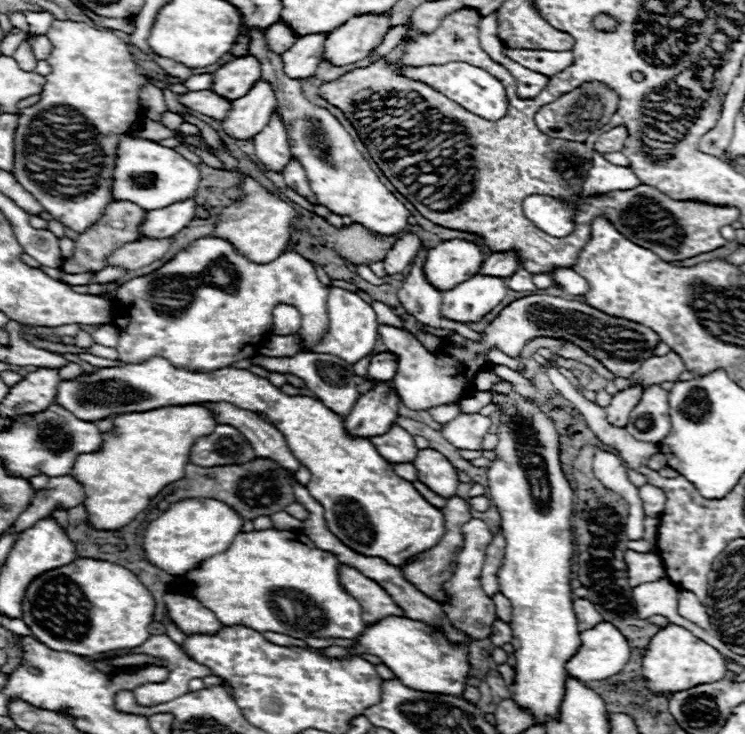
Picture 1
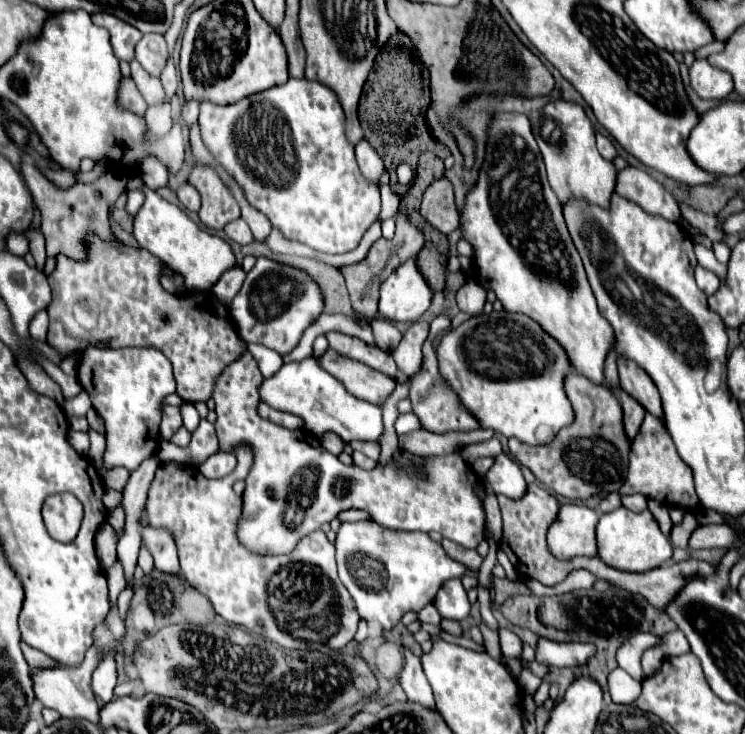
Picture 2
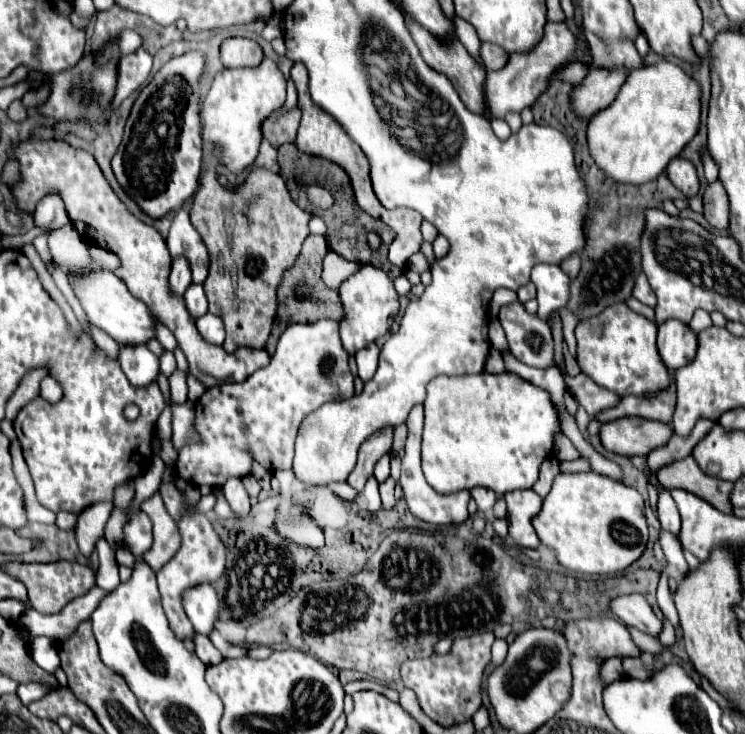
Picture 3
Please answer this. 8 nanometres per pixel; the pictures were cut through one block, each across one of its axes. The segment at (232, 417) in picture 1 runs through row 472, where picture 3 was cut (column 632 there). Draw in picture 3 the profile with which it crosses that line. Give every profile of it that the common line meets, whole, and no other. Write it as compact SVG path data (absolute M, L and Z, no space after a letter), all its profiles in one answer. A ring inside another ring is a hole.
M640 274L640 276L636 278L632 296L636 296L642 304L646 304L646 306L650 306L650 308L656 306L656 296L654 296L654 292L652 292L652 288L650 288L650 284L648 284L648 280L646 280L644 274Z

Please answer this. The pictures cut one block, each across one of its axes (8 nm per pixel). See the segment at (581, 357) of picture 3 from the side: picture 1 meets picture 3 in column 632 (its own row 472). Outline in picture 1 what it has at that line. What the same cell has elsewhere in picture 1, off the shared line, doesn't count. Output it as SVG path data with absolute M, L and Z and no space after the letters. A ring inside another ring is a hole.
M156 356L142 364L100 368L90 376L60 382L56 396L58 406L68 408L82 420L102 420L110 414L146 412L204 400L230 402L268 416L268 422L286 436L292 454L312 472L308 490L324 506L328 528L352 550L364 556L380 556L392 564L404 564L408 558L432 548L444 534L442 510L426 502L412 482L400 478L368 438L350 438L342 426L342 418L330 412L320 400L288 396L266 378L254 376L248 370L188 372Z

